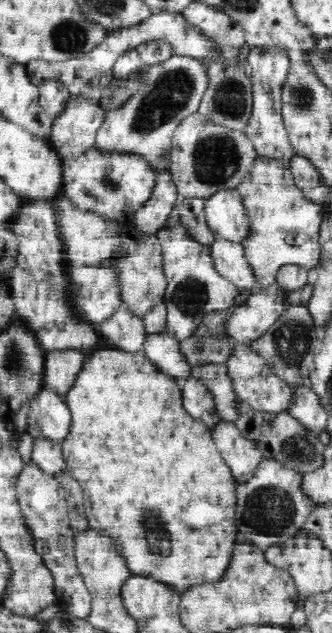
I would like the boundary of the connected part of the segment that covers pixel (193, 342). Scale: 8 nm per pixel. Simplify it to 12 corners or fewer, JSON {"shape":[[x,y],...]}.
{"shape":[[231,308],[205,316],[194,337],[179,342],[192,366],[225,364],[232,341],[223,335]]}

